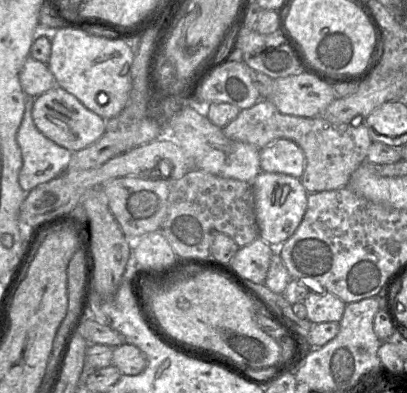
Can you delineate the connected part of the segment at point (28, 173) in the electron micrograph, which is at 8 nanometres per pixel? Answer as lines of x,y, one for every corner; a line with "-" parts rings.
25,94
25,111
16,135
22,155
22,167
18,180
25,192
30,192
36,186
46,183
64,173
72,157
70,150
57,145
44,136
35,126
32,118
32,108
36,98

